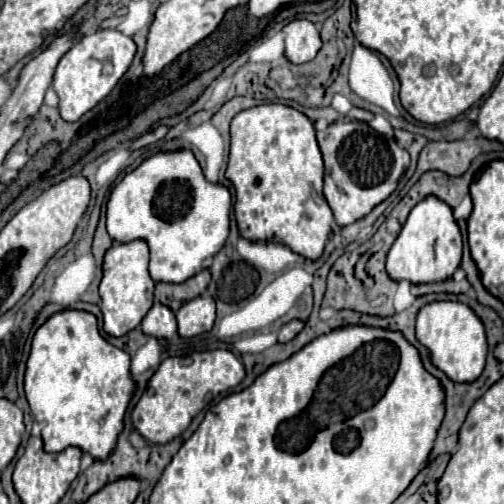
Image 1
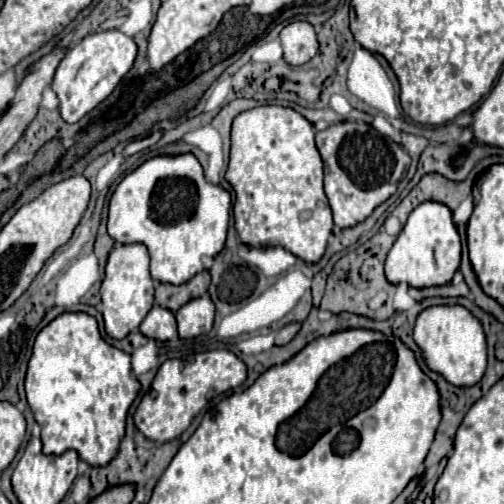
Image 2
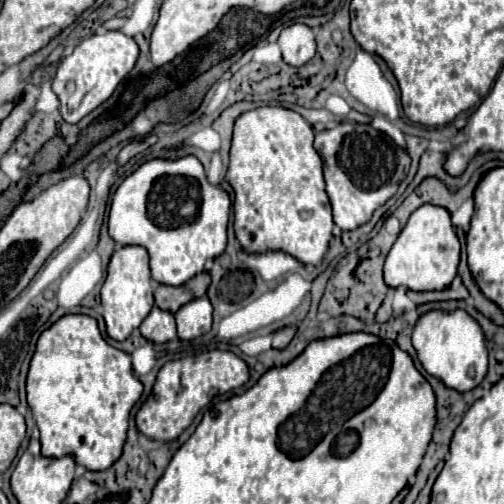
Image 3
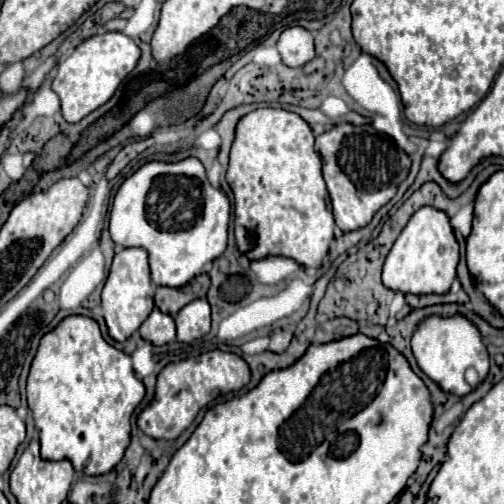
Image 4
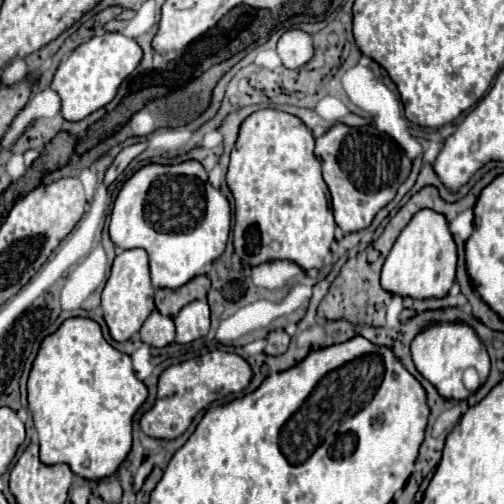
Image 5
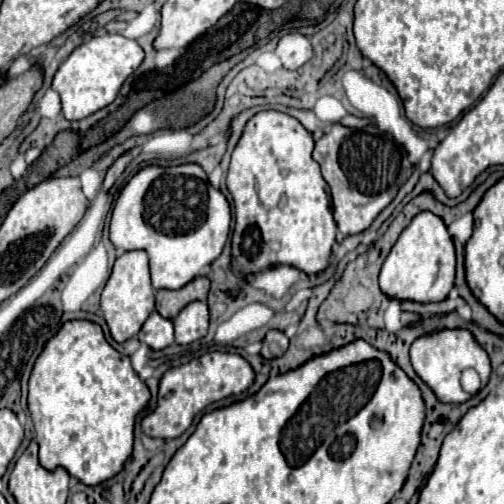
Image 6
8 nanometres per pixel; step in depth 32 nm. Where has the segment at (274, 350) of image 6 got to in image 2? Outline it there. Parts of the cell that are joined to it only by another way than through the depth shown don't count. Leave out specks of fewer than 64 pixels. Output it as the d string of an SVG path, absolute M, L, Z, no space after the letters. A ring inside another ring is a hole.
M290 322L290 324L286 324L284 328L280 328L278 330L278 334L276 334L276 344L288 344L296 334L298 334L298 330L300 330L300 324L298 322Z

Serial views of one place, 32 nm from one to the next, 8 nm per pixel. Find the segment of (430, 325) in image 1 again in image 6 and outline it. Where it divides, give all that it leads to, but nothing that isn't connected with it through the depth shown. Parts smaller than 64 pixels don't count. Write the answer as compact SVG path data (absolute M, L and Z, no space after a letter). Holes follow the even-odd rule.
M444 328L444 330L416 338L410 348L410 360L412 360L416 374L436 392L438 400L444 400L444 402L460 404L470 398L470 394L464 392L460 384L462 370L474 368L480 374L480 380L484 386L490 378L490 358L486 350L478 344L474 334L466 328Z

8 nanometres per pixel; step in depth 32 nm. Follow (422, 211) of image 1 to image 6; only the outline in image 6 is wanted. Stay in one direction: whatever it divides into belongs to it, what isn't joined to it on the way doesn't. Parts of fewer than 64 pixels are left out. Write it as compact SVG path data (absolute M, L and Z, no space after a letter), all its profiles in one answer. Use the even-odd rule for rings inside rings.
M424 210L412 218L412 222L404 228L398 242L390 250L380 272L380 288L384 294L400 300L414 300L414 302L444 300L454 286L454 268L456 268L456 250L444 220Z

